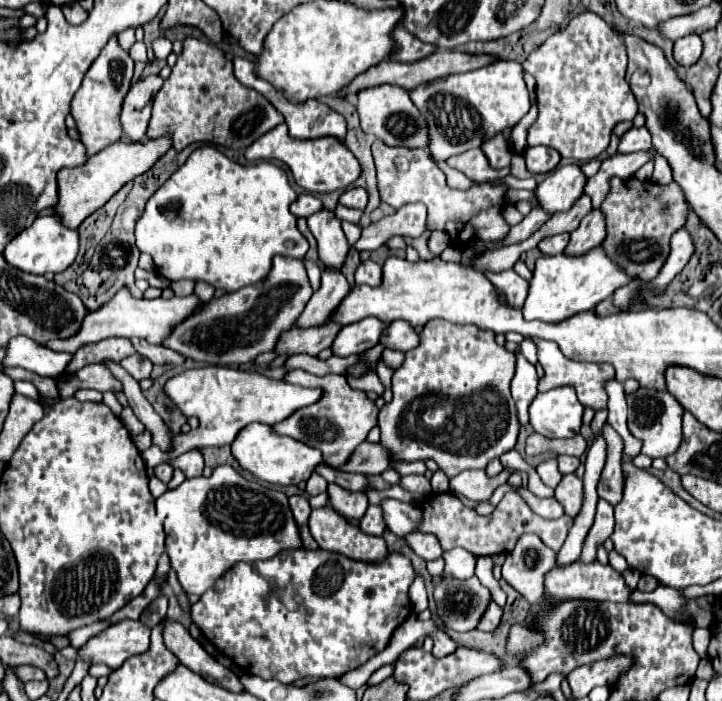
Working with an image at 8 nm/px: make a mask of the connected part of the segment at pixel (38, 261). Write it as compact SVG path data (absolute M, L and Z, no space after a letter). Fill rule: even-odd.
M44 215L38 217L28 229L24 229L24 233L14 237L2 255L10 265L16 265L20 271L46 275L46 273L62 273L64 269L68 269L74 263L78 249L80 249L78 229L68 229L58 215Z

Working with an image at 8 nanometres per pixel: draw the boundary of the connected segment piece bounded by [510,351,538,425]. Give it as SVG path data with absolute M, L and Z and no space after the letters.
M518 351L516 353L516 375L510 383L510 391L512 391L512 399L516 401L520 425L528 425L528 407L538 393L536 385L538 385L536 367L530 365Z

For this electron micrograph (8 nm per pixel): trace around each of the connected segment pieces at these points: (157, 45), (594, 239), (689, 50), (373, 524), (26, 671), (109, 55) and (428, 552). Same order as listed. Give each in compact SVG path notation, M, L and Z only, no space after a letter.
M158 37L158 39L152 41L152 49L154 49L156 59L166 59L172 53L172 41L164 39L164 37Z
M592 209L580 221L580 227L576 231L572 231L566 253L572 253L572 255L588 253L588 249L594 249L596 245L600 245L604 241L604 235L606 235L604 213L600 209Z
M686 35L684 39L678 39L674 43L674 59L684 65L684 67L690 67L694 65L700 55L702 55L702 39L698 35Z
M370 505L366 515L360 519L358 527L368 535L382 535L384 529L386 529L386 523L384 523L384 517L382 517L382 509L376 507L376 505Z
M22 665L22 667L16 667L16 675L26 683L26 681L34 681L34 679L46 679L46 673L38 667L28 667L28 665Z
M112 37L112 41L108 41L108 45L102 49L98 59L88 69L88 73L82 81L82 87L78 89L76 97L72 99L70 113L76 121L76 129L80 133L80 141L86 147L88 157L100 153L104 147L122 139L124 133L122 133L122 125L120 125L120 109L122 109L122 101L130 89L132 71L134 71L134 61L130 59L128 51L120 49L116 37Z
M412 533L412 537L406 537L406 543L414 549L416 555L420 555L426 561L438 559L444 553L438 539L434 535L428 535L428 533Z

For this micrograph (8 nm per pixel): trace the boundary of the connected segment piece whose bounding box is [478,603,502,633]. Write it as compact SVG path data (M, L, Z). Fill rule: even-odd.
M494 603L494 605L490 605L488 613L484 615L484 621L480 621L478 629L480 629L480 631L488 631L488 633L492 633L492 631L500 625L500 621L502 621L502 609Z

